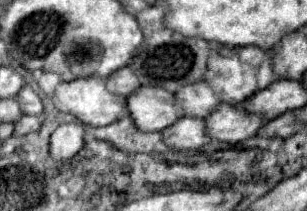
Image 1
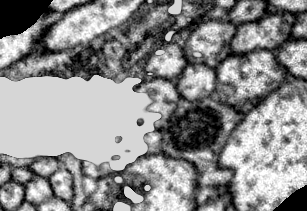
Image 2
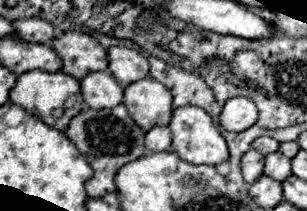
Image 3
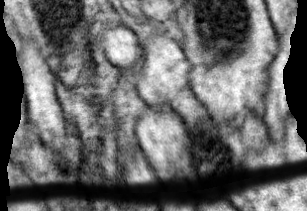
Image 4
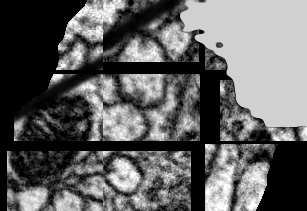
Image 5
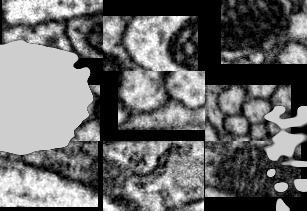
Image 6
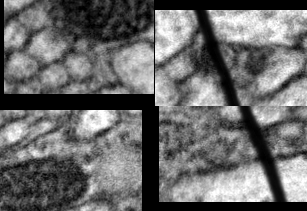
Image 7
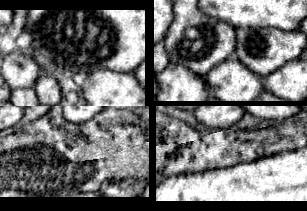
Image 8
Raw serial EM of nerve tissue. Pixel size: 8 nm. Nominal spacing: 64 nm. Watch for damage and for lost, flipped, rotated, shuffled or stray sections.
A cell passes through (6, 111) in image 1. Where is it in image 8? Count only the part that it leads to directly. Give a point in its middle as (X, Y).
(26, 102)

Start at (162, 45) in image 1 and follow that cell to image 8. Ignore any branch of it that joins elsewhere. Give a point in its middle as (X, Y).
(199, 44)

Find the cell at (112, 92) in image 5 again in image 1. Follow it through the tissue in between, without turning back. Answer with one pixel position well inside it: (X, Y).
(122, 82)

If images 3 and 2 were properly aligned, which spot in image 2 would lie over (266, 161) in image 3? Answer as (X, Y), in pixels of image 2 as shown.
(53, 182)

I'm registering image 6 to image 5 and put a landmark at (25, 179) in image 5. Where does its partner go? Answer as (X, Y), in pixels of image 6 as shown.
(292, 17)

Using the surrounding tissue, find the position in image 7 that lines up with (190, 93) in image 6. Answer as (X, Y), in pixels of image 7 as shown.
(148, 87)

